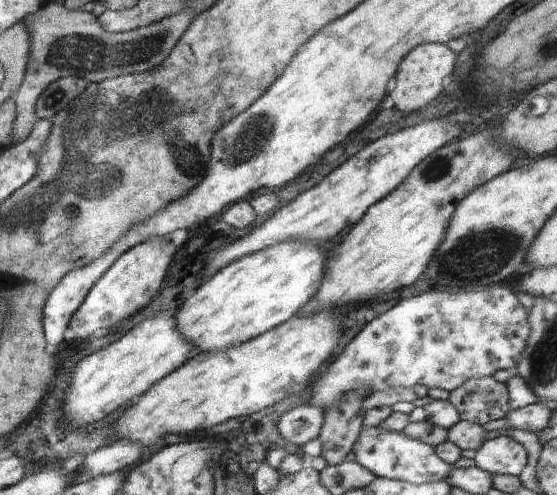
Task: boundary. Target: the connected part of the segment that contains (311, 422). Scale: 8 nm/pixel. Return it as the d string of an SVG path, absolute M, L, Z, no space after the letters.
M298 406L285 412L280 418L278 430L284 440L296 446L318 438L325 413L318 407Z

